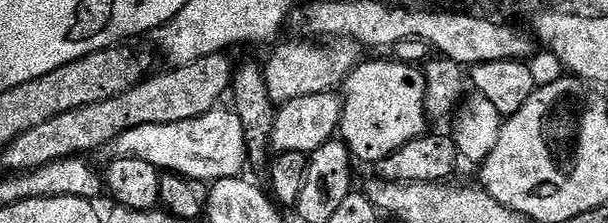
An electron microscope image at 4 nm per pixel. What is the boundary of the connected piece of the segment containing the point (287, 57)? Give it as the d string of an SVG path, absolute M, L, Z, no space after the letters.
M337 38L332 42L305 43L309 44L278 43L276 45L278 48L270 54L269 61L263 64L267 90L270 91L270 98L277 106L291 102L300 96L336 89L352 68L357 67L359 63L357 57L359 48L354 41Z

